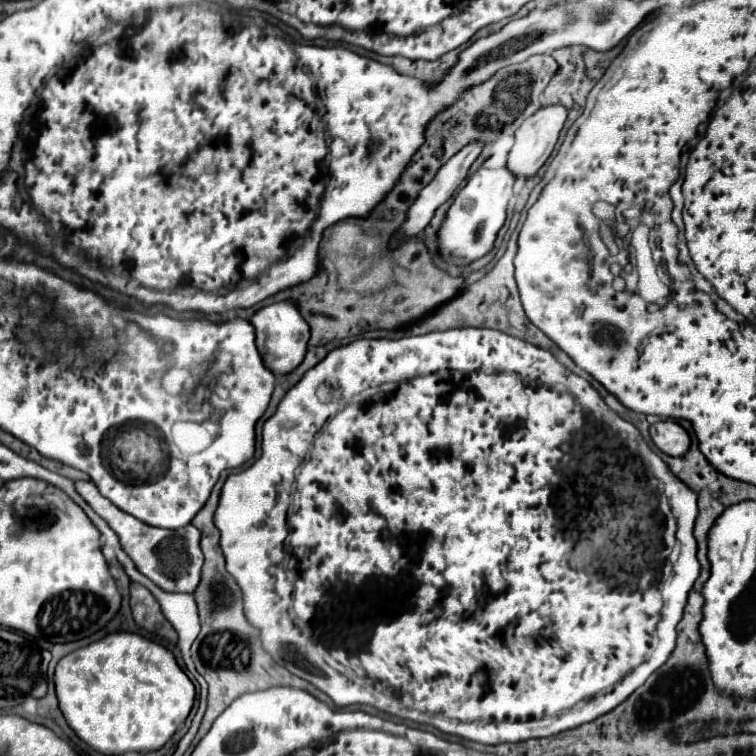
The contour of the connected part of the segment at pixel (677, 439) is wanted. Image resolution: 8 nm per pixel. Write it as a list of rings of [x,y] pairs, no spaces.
[[[659,421],[649,427],[649,435],[653,443],[667,455],[681,457],[689,449],[687,431],[675,421]]]

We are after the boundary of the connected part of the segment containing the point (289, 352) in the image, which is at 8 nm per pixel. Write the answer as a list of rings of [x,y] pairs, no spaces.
[[[283,301],[275,303],[269,307],[263,307],[251,317],[251,325],[255,327],[255,345],[261,353],[263,365],[273,373],[273,375],[287,375],[295,367],[301,365],[305,351],[307,351],[307,341],[309,341],[309,327],[299,315],[297,307],[293,301]]]

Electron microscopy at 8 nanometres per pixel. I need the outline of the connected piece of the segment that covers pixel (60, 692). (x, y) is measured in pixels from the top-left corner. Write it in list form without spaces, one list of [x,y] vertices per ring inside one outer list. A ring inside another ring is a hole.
[[[123,631],[65,655],[55,667],[55,691],[59,709],[77,737],[107,755],[161,749],[195,701],[195,687],[169,649]]]

